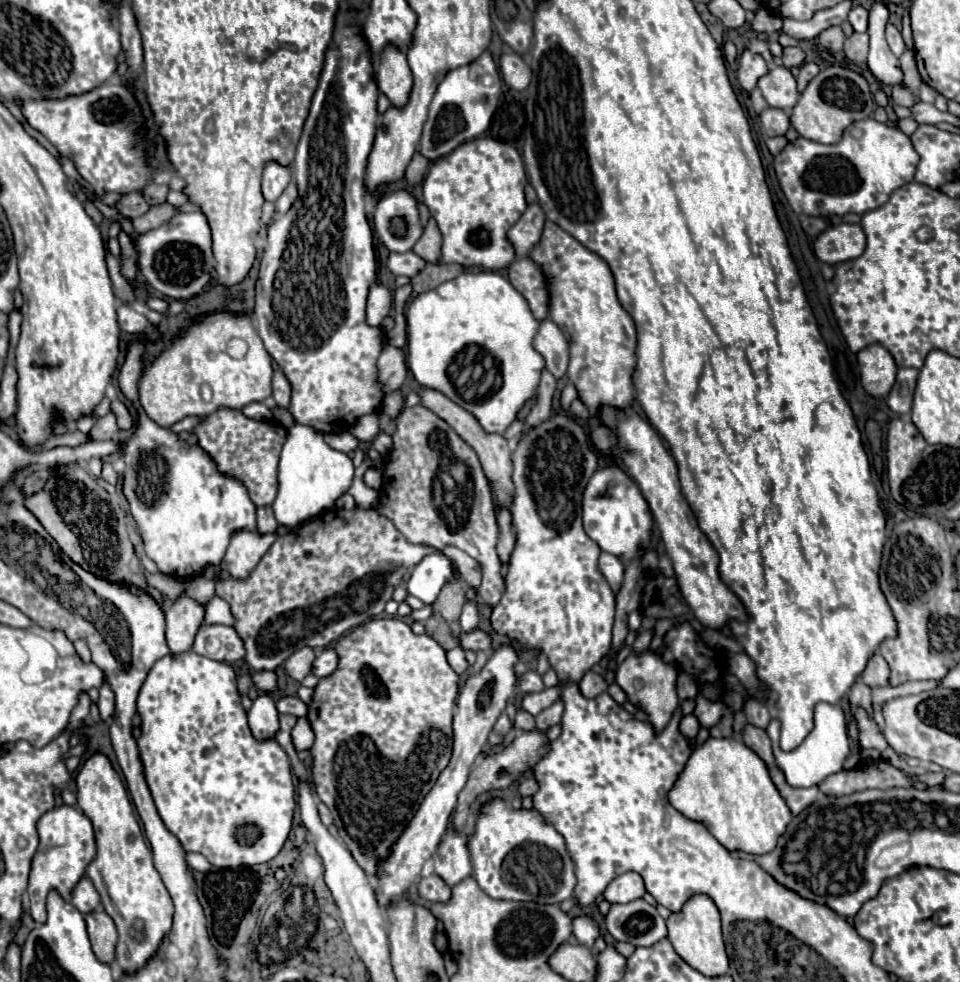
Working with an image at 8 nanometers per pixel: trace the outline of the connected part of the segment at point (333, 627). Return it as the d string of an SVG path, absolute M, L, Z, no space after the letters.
M331 508L307 520L297 530L277 536L247 580L217 582L217 596L229 602L237 618L235 630L245 642L247 664L255 670L275 670L295 650L303 646L325 648L351 628L383 614L385 604L391 600L393 590L403 584L405 574L431 552L441 550L427 548L427 544L407 544L395 524L375 508Z

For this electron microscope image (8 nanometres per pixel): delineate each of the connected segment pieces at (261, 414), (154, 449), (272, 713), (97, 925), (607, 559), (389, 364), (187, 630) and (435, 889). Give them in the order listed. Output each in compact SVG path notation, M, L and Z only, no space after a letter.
M253 402L241 408L245 416L251 416L253 420L273 420L273 410L269 406L263 406L263 402Z
M131 340L125 364L117 378L121 392L137 410L135 432L123 448L123 494L143 538L145 554L153 558L159 572L171 574L179 580L195 578L207 566L215 566L223 560L235 532L257 530L257 506L251 502L247 488L243 488L243 484L233 476L223 476L203 448L197 444L191 446L171 428L163 428L147 418L137 398L143 354L145 344L141 340Z
M261 692L259 698L253 702L253 706L249 710L249 728L255 736L255 740L269 740L277 734L277 730L279 730L277 708L269 694Z
M91 912L85 916L85 922L97 960L111 964L115 960L115 946L117 946L117 928L111 916L107 916L105 912Z
M601 552L601 556L599 556L599 570L603 572L603 576L607 578L607 582L611 584L613 592L617 592L619 586L621 586L621 582L623 582L625 564L617 556Z
M385 346L385 350L379 356L377 368L379 368L379 382L385 386L385 394L397 390L407 376L405 352L395 346Z
M181 596L177 602L173 602L171 608L167 608L167 646L173 656L189 652L193 648L195 634L199 626L203 624L205 608L191 600L189 596Z
M431 874L417 882L417 894L425 902L447 902L451 896L451 888L443 880L439 880L439 876Z

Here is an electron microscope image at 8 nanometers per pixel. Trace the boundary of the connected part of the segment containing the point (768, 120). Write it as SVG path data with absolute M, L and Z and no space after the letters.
M765 108L761 112L761 122L763 122L767 136L783 136L787 128L791 126L789 116L779 108Z

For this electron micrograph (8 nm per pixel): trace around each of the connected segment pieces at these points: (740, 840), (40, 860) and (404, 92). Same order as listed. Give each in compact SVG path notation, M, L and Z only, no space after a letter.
M709 738L703 746L695 748L691 754L685 770L681 772L679 780L669 792L669 802L687 818L697 820L705 824L705 828L717 838L719 844L723 844L727 850L741 850L751 854L767 854L775 848L779 836L787 830L787 824L791 822L791 812L781 798L779 790L769 778L765 762L747 748L739 738Z
M57 806L49 810L47 814L41 816L37 822L39 830L39 848L31 864L31 876L29 876L29 912L31 918L39 924L47 920L47 910L45 910L45 900L51 890L57 890L63 900L71 900L71 888L83 878L85 868L89 862L95 858L95 836L93 836L93 826L91 820L75 806Z
M385 48L377 58L377 84L383 94L391 100L395 106L403 106L409 98L413 76L411 68L407 64L405 52L399 52L399 48Z

